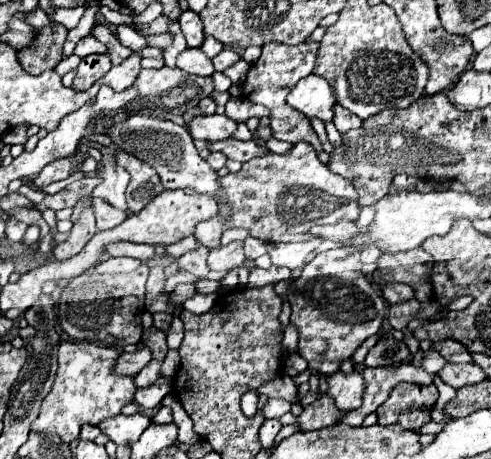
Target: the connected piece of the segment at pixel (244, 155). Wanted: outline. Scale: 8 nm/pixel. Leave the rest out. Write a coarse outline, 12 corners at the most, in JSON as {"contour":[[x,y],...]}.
{"contour":[[226,139],[210,143],[228,159],[246,163],[268,153],[256,141]]}

